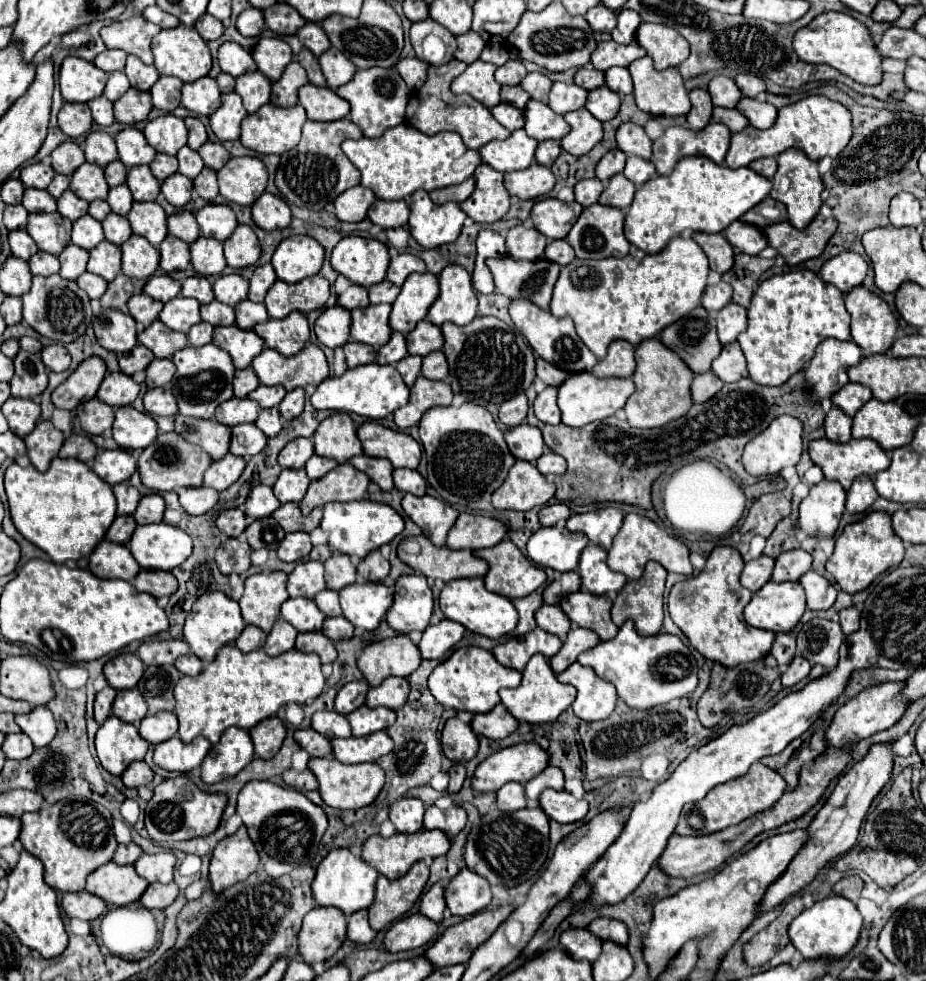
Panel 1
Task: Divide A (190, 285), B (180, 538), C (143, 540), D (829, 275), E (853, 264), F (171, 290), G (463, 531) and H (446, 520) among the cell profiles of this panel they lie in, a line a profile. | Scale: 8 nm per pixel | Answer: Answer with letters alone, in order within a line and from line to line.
A
B C
D E
F
G
H

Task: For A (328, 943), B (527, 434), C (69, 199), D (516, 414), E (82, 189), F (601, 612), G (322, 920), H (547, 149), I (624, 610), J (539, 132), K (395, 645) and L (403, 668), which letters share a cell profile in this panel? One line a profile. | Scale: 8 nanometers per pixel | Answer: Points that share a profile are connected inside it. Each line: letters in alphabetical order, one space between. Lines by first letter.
A G
B
C
D
E
F
H
I
J
K L

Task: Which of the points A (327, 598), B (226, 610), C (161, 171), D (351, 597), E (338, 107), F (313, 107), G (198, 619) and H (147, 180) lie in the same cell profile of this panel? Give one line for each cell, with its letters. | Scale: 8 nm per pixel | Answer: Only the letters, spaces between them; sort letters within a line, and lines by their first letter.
A
B G
C
D
E F
H

